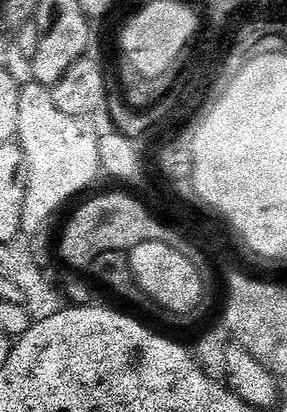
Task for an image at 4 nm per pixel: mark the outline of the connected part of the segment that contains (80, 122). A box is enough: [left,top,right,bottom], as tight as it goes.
[18,81,102,235]

